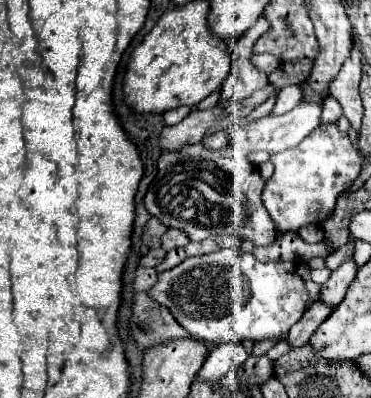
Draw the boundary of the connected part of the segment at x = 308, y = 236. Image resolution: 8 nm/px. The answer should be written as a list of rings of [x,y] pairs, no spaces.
[[[312,225],[312,227],[302,227],[298,231],[298,235],[306,241],[306,243],[320,243],[324,239],[324,229],[322,225]]]

